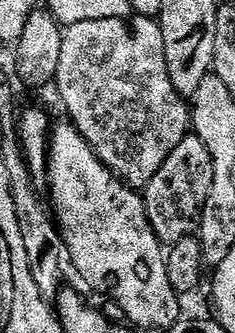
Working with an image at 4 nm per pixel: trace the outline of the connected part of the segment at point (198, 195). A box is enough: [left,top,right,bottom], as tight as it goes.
[145,134,215,246]

